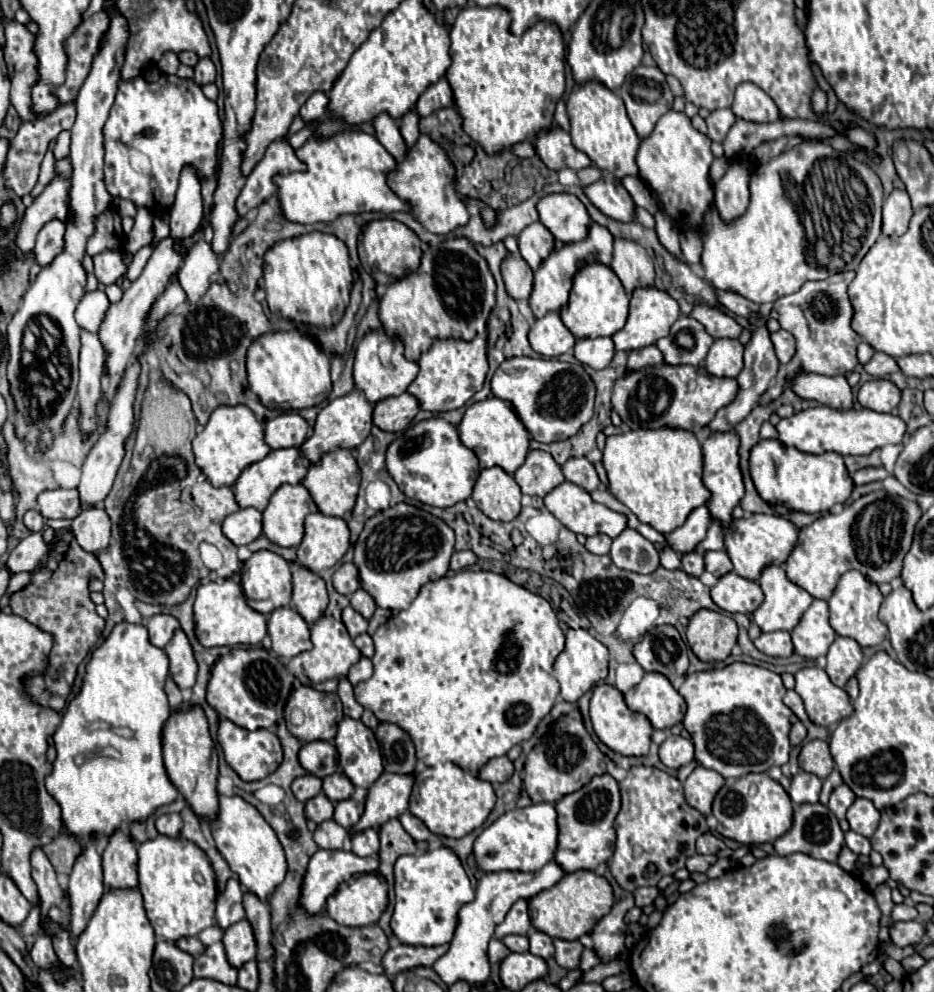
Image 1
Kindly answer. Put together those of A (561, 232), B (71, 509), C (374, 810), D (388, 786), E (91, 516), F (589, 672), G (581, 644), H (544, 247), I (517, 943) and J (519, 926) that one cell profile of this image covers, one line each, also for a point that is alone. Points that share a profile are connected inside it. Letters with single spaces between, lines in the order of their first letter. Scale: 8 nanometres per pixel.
A
B
C D
E
F G
H
I
J

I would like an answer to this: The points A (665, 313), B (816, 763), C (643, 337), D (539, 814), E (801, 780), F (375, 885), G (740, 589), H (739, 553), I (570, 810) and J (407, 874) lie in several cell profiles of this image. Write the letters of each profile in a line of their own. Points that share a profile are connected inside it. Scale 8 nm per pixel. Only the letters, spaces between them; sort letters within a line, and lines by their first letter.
A C
B
D
E
F
G
H
I
J

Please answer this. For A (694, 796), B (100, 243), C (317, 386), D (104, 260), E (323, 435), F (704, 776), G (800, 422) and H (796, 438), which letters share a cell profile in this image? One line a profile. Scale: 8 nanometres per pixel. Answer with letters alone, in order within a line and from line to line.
A F
B
C
D
E
G H

